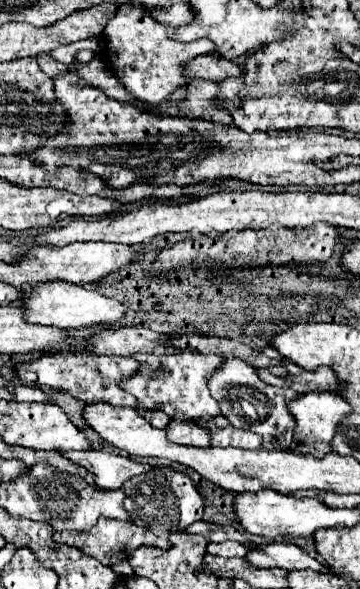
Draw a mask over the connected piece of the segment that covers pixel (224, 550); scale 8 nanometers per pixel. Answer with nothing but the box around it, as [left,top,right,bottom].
[207,542,247,556]

